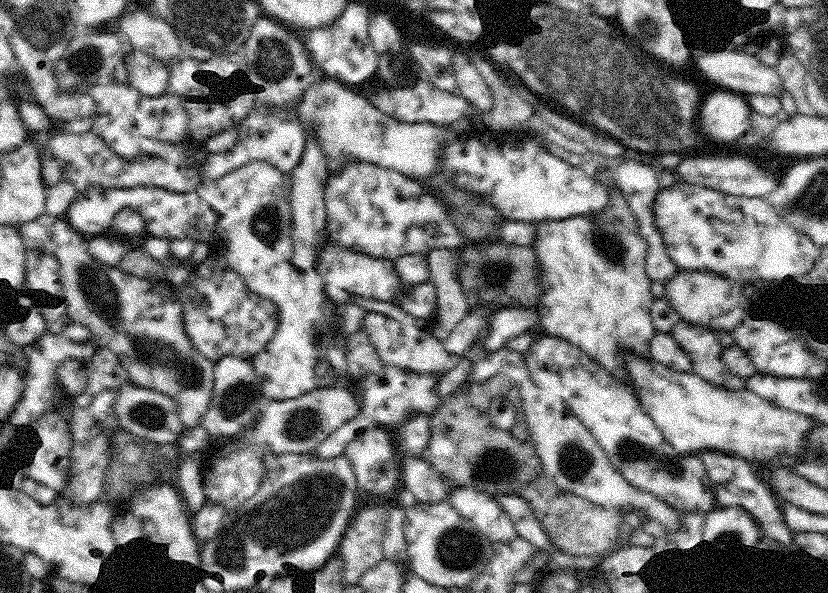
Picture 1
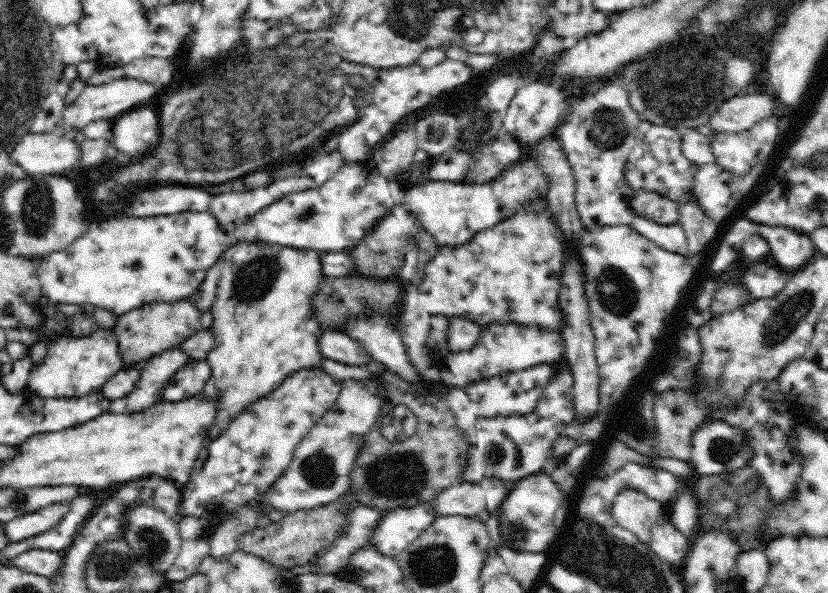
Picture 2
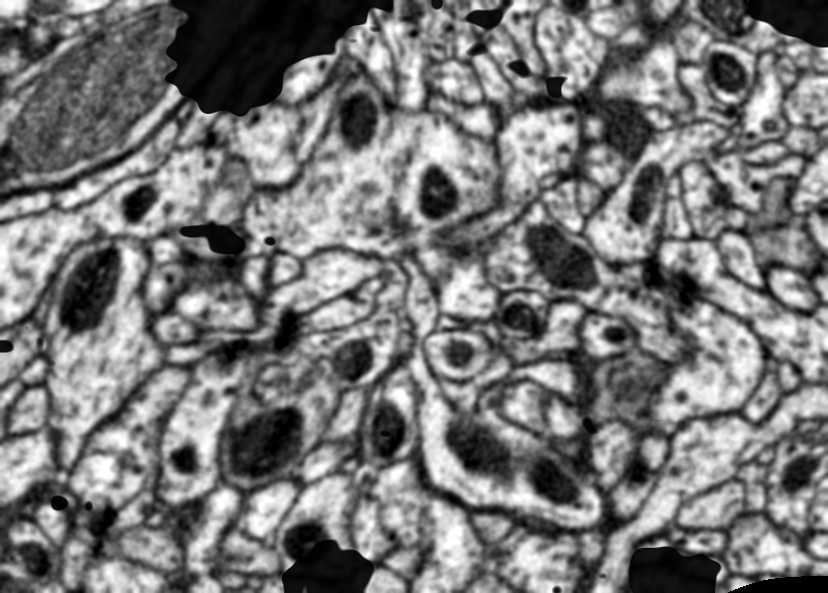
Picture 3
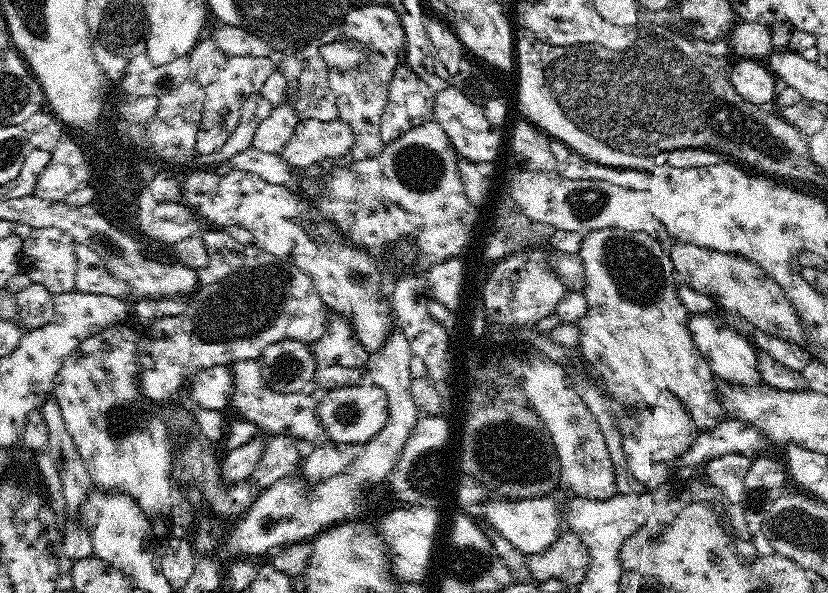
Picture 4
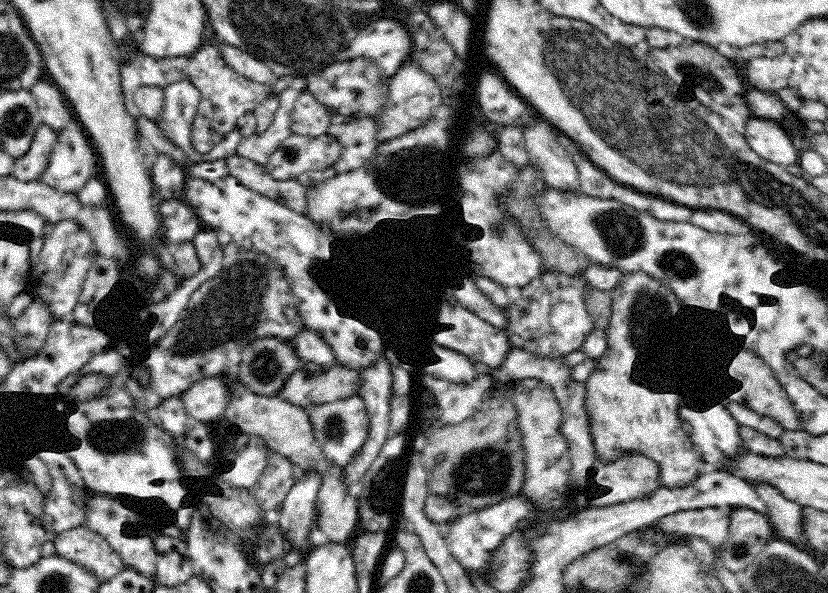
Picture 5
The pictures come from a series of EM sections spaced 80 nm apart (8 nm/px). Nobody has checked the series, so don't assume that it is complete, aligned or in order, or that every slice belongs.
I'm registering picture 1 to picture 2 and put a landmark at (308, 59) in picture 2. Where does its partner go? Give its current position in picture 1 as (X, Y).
(556, 32)

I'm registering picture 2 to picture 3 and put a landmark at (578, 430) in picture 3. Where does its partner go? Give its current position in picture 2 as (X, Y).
(680, 543)

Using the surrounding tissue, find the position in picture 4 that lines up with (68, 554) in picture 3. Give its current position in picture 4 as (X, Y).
(722, 502)

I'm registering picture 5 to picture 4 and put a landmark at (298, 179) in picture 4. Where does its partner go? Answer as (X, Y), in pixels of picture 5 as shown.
(276, 186)

